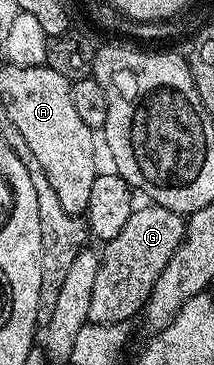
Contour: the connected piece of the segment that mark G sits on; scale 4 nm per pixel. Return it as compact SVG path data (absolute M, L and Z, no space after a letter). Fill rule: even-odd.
M143 204L140 208L132 209L129 220L125 220L125 228L109 240L99 254L99 267L97 268L97 280L93 280L93 300L89 304L88 323L97 326L118 326L127 324L131 317L138 315L147 305L151 297L151 290L157 284L157 276L161 276L161 268L169 264L169 256L177 252L177 248L183 242L185 233L184 215L175 214L169 208L154 204Z

